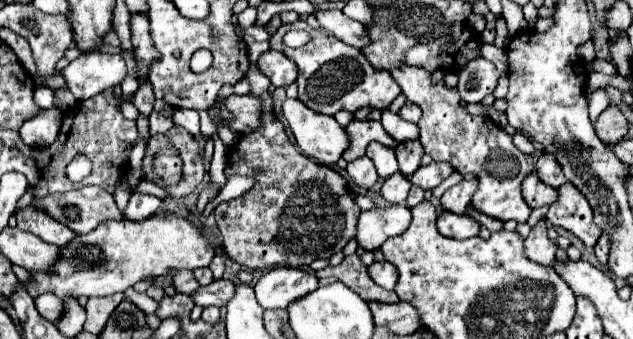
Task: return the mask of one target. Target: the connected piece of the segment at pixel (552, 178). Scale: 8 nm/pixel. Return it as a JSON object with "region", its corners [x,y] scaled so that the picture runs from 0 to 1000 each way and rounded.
{"region":[[[863,448],[847,478],[847,513],[859,543],[866,543],[872,555],[885,555],[894,537],[894,519],[885,501],[885,484],[878,478],[878,466],[872,454],[863,454]]]}

